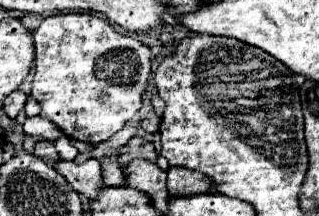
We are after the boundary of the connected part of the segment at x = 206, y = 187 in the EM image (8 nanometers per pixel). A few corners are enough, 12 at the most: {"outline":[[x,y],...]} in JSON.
{"outline":[[184,167],[168,169],[172,197],[212,193],[214,183]]}

